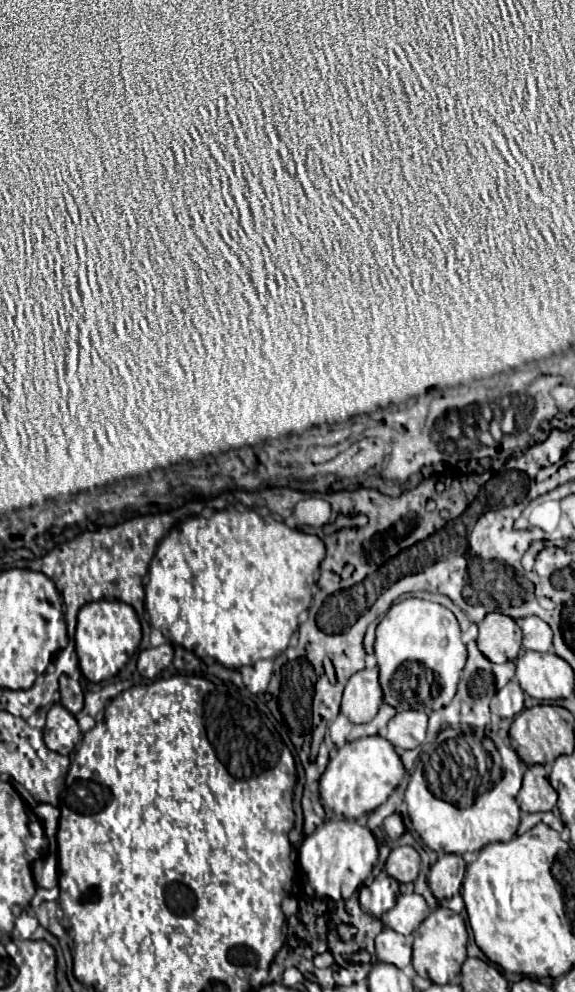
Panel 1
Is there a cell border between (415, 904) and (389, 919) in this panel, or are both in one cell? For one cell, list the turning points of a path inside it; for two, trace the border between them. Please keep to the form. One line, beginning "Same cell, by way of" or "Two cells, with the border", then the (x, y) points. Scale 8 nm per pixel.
Same cell, by way of (401, 909)

